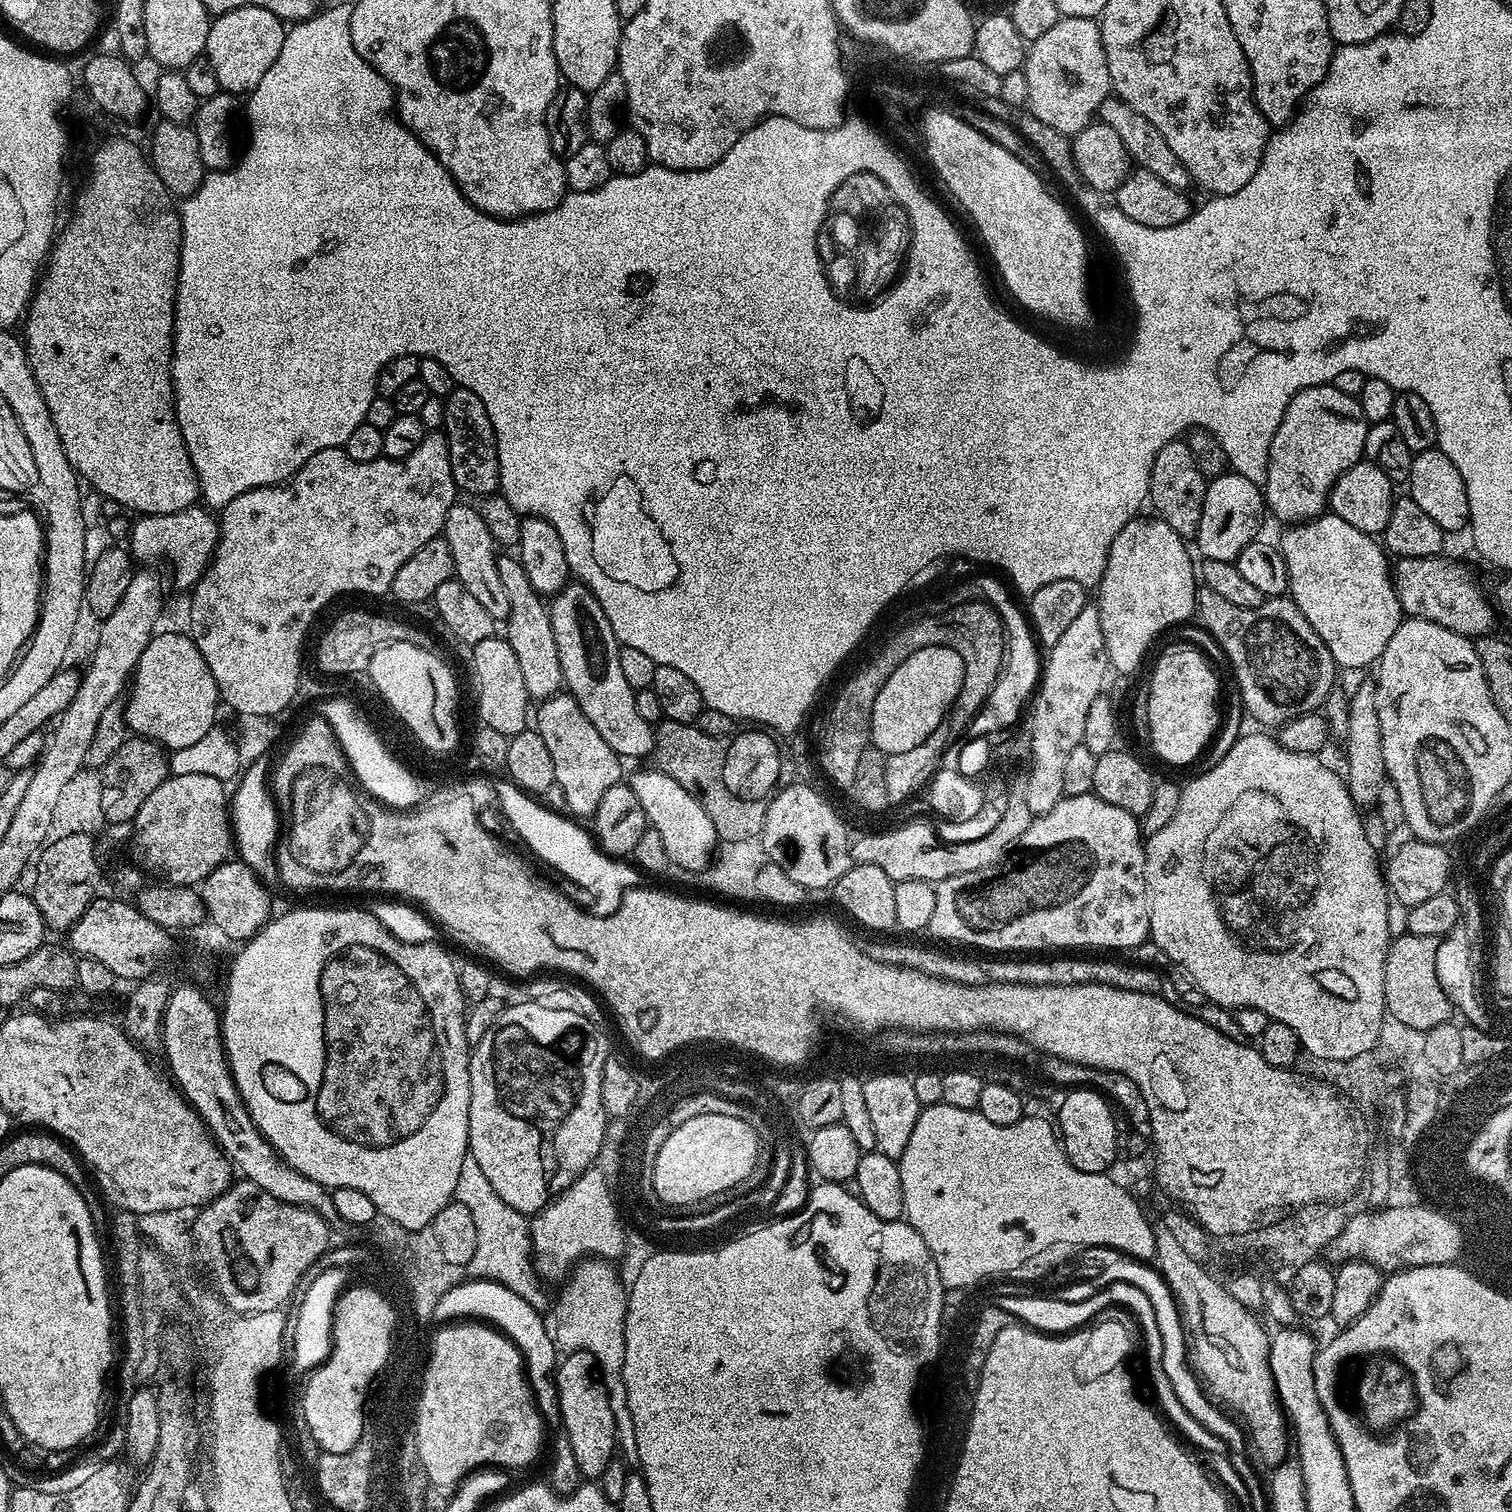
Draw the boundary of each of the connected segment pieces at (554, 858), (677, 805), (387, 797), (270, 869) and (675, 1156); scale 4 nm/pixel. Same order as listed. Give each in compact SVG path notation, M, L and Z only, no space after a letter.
M509 780L497 781L494 795L497 807L500 806L509 824L523 842L540 859L592 894L594 902L590 905L590 910L593 915L608 917L616 913L625 893L641 885L641 873L631 863L604 852L595 844L593 837L589 833L587 835L571 817L552 811Z
M648 766L645 772L634 773L630 777L630 783L634 794L638 794L638 803L648 815L649 825L656 828L658 834L662 834L662 843L666 846L669 861L675 867L677 864L678 867L685 868L688 872L703 873L713 863L714 853L718 848L718 837L714 830L714 822L710 822L710 814L706 814L706 810L702 810L700 803L686 789L678 786L678 782L674 782L674 778L657 772L655 767Z
M333 696L323 699L319 703L318 714L329 722L330 728L334 730L357 783L387 807L406 810L412 804L412 782L416 782L414 786L418 790L418 796L425 795L427 790L425 777L398 762L359 710L343 698Z
M269 755L258 757L242 773L230 798L230 819L237 855L268 888L272 888L272 885L278 884L280 880L275 857L280 838L280 819L275 797L271 793L271 770L271 757Z
M697 1112L690 1122L682 1122L674 1130L674 1134L666 1138L663 1149L658 1150L658 1163L653 1174L654 1190L661 1205L671 1206L673 1209L684 1210L687 1204L696 1204L699 1200L708 1200L719 1192L728 1192L737 1184L743 1185L744 1172L752 1168L752 1132L740 1124L740 1120L725 1118L725 1116L713 1116L713 1114Z

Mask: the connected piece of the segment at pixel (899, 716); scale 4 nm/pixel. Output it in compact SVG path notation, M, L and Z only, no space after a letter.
M926 646L926 650L917 650L916 653L910 654L910 658L906 658L906 662L902 662L902 666L898 666L898 670L894 670L894 674L890 674L886 686L882 686L879 690L876 699L874 700L872 710L872 734L870 737L870 744L877 753L883 754L885 751L895 751L897 753L905 753L906 750L911 750L915 747L922 746L922 742L933 734L934 730L938 729L940 724L945 723L946 717L951 713L952 706L956 699L960 696L963 682L963 662L958 654L958 650L950 650L946 646Z

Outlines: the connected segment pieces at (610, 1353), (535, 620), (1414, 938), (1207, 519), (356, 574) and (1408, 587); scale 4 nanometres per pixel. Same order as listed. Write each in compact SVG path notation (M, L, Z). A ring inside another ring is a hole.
M585 1258L572 1269L570 1275L563 1281L564 1289L560 1297L555 1297L556 1328L554 1324L554 1339L557 1349L567 1354L574 1351L588 1351L596 1359L604 1385L607 1388L611 1413L616 1427L616 1445L619 1459L623 1460L629 1469L639 1469L638 1438L634 1438L634 1418L630 1418L630 1406L626 1402L626 1386L622 1366L626 1362L626 1314L628 1313L629 1289L620 1281L618 1273L612 1269L613 1265L603 1258Z
M500 554L497 555L496 561L498 562L498 578L502 578L506 598L510 598L506 638L518 657L518 666L522 670L522 682L526 685L526 694L532 702L549 700L564 688L562 662L558 662L558 642L554 642L554 626L550 626L549 605L545 603L540 593L534 590L534 586L530 586L530 578L526 578L526 570L522 570L519 559L515 555Z
M1405 931L1393 939L1386 954L1386 974L1384 975L1384 1006L1389 1017L1392 1016L1401 1028L1423 1034L1439 1023L1451 1021L1454 1007L1442 983L1438 980L1435 962L1441 937L1426 934L1410 934Z
M1231 470L1211 477L1202 502L1202 522L1194 537L1194 543L1200 547L1201 557L1204 560L1235 562L1238 554L1246 550L1248 543L1257 539L1260 515L1265 515L1265 512L1265 496L1261 485L1250 482L1250 478L1239 476Z
M429 439L414 454L404 460L381 458L374 462L354 462L344 453L343 448L318 450L314 458L310 458L295 472L289 480L282 484L271 484L261 488L252 488L246 494L238 494L219 513L220 541L216 543L216 553L212 562L204 572L196 587L191 589L192 605L188 608L188 628L193 642L198 646L202 658L206 658L206 666L210 666L210 674L214 674L216 689L220 692L223 707L233 708L237 717L264 715L279 717L288 707L293 706L295 691L302 673L300 667L300 651L304 648L304 635L312 624L312 619L331 602L335 596L343 592L365 592L368 596L380 596L391 593L394 574L398 574L398 566L406 562L406 558L420 549L425 542L437 539L444 531L446 514L452 504L457 503L458 489L454 482L454 474L450 470L447 443L439 439Z
M1400 558L1392 568L1392 585L1396 587L1400 611L1405 617L1418 620L1429 620L1438 626L1446 626L1446 630L1454 630L1454 634L1462 634L1469 638L1489 635L1498 624L1498 612L1493 601L1484 597L1484 592L1472 581L1472 576L1460 564L1451 564L1445 558Z

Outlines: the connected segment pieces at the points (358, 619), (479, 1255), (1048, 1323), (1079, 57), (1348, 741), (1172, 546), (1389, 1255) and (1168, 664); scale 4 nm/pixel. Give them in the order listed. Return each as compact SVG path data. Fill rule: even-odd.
M344 612L324 632L316 648L316 664L321 673L333 678L347 678L351 672L367 673L370 662L379 648L406 642L419 648L432 648L434 642L420 628L411 628L400 620L379 616L376 612Z
M494 1186L480 1188L480 1196L457 1196L454 1200L466 1207L472 1204L472 1200L480 1204L480 1216L476 1216L474 1221L474 1230L480 1229L480 1245L474 1246L474 1258L470 1258L466 1267L467 1275L478 1280L498 1282L506 1286L506 1290L514 1290L518 1298L526 1298L526 1302L530 1302L530 1306L538 1310L544 1310L547 1304L549 1307L550 1296L548 1300L544 1293L545 1285L536 1275L536 1264L532 1260L532 1229L529 1217L523 1216L512 1206L506 1206L506 1202L498 1198Z
M1112 1283L1101 1287L1095 1294L1084 1300L1084 1302L1064 1302L1058 1300L1055 1296L1003 1296L996 1299L996 1302L1002 1309L1010 1312L1017 1321L1031 1328L1033 1331L1043 1332L1047 1335L1063 1335L1071 1331L1077 1331L1090 1321L1093 1321L1096 1314L1110 1306L1122 1306L1129 1308L1131 1314L1136 1318L1142 1340L1162 1340L1159 1333L1158 1322L1152 1320L1148 1324L1148 1312L1154 1312L1150 1303L1150 1298L1142 1293L1137 1287L1130 1286L1129 1283Z
M1061 16L1042 38L1031 41L1022 70L1026 74L1028 111L1069 138L1097 119L1102 102L1112 92L1110 66L1106 66L1106 50L1095 19Z
M1368 682L1364 684L1352 697L1348 700L1348 717L1344 720L1344 764L1348 767L1346 771L1346 783L1350 790L1350 798L1356 804L1357 808L1361 810L1371 809L1378 802L1378 790L1382 790L1382 786L1386 783L1386 773L1384 770L1384 759L1382 758L1382 726L1378 722L1378 706L1376 705L1376 686L1375 683Z
M1137 515L1118 530L1098 585L1100 593L1094 596L1113 673L1138 671L1156 635L1191 621L1196 610L1198 572L1194 564L1192 568L1185 537L1170 530L1159 516L1144 515Z
M1423 1203L1403 1207L1403 1211L1380 1209L1380 1212L1378 1216L1362 1216L1352 1221L1340 1240L1331 1240L1331 1259L1336 1262L1366 1260L1385 1274L1398 1272L1402 1268L1455 1264L1461 1259L1460 1251L1466 1245L1466 1236L1447 1212L1433 1206L1425 1208Z
M1183 646L1173 647L1173 652L1164 652L1156 660L1156 665L1152 668L1152 681L1146 684L1148 689L1148 740L1151 741L1152 748L1165 760L1168 764L1192 764L1204 752L1204 747L1212 740L1212 735L1216 732L1216 727L1220 724L1220 708L1216 705L1216 699L1220 696L1220 684L1216 681L1213 665L1209 664L1208 659L1202 654L1198 654L1198 650L1186 648Z

